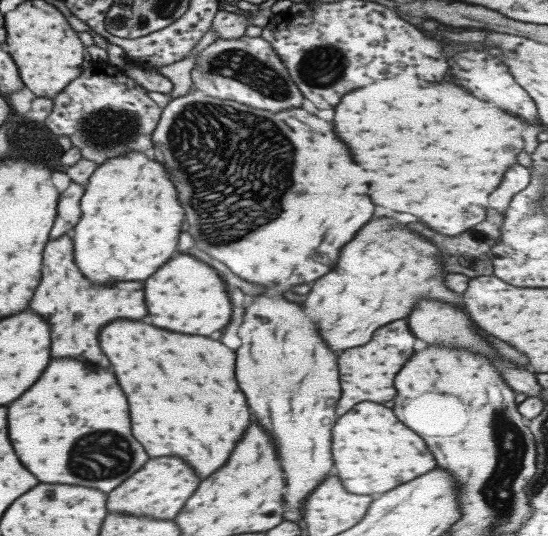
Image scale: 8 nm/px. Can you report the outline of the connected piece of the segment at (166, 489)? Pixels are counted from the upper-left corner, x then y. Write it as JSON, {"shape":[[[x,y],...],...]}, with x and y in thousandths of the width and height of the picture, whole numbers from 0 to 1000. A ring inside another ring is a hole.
{"shape":[[[301,851],[301,854],[272,854],[254,881],[224,896],[206,918],[195,922],[195,951],[199,955],[221,955],[221,959],[243,959],[252,965],[279,965],[281,968],[312,970],[323,961],[334,944],[356,918],[363,903],[363,892],[356,881],[323,851]]]}

